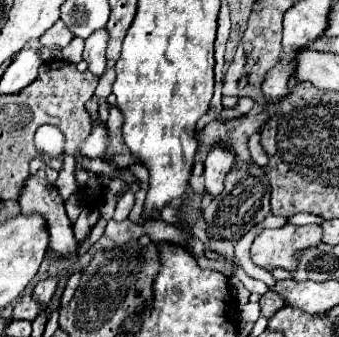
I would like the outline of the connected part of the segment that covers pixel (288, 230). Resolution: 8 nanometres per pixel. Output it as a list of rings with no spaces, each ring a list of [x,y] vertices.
[[[285,225],[281,229],[261,231],[251,245],[251,261],[265,271],[281,267],[285,271],[297,269],[295,255],[323,241],[319,225]]]

